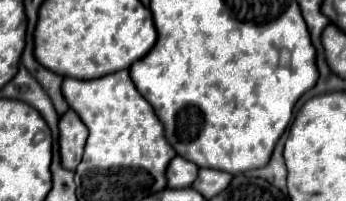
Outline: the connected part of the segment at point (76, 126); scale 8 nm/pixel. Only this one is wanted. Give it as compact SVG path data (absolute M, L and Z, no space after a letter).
M69 109L61 117L59 129L61 129L59 145L61 145L63 167L75 169L81 163L83 149L85 149L85 143L87 143L87 137L89 137L89 129L85 127L85 123L79 119L79 115L73 109Z

